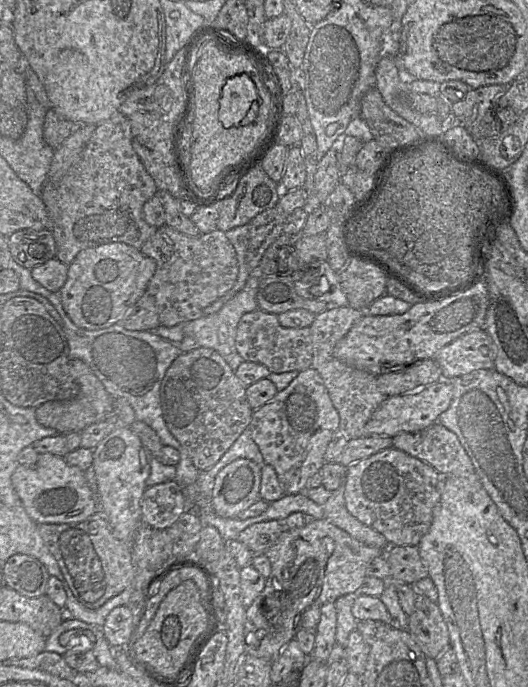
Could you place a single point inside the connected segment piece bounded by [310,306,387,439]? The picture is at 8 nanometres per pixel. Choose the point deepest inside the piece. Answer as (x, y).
(354, 393)

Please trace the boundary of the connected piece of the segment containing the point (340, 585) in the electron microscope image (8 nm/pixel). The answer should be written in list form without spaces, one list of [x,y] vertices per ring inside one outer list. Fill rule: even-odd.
[[[325,518],[314,519],[301,528],[286,529],[264,553],[272,569],[263,591],[246,609],[245,654],[273,661],[302,628],[302,614],[307,608],[335,602],[346,594],[359,593],[367,568],[385,550],[358,541]],[[285,568],[290,569],[289,579],[283,578]],[[269,600],[278,600],[281,605],[272,619],[265,616]]]

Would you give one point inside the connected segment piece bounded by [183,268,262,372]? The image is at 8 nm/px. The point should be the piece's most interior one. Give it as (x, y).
(217, 331)

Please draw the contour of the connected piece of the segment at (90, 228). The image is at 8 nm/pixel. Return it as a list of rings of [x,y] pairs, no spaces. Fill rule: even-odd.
[[[120,112],[114,113],[109,119],[98,123],[95,127],[94,133],[83,150],[79,160],[70,167],[67,173],[59,181],[47,181],[42,189],[41,199],[47,209],[50,218],[50,230],[53,233],[56,243],[56,258],[63,264],[69,266],[77,254],[82,250],[97,247],[104,244],[120,242],[140,249],[143,244],[157,231],[157,227],[150,226],[145,220],[143,215],[144,204],[157,193],[157,187],[153,178],[146,171],[142,162],[132,146],[132,132],[129,120]]]

